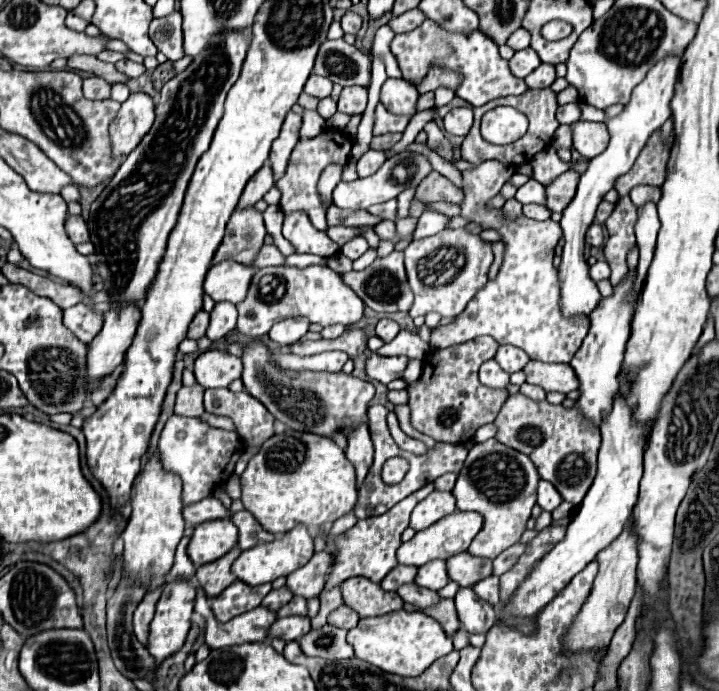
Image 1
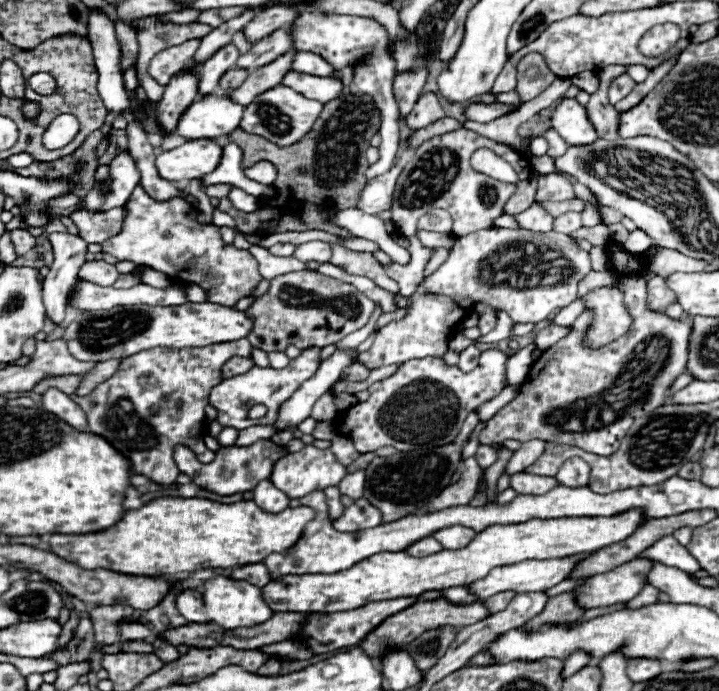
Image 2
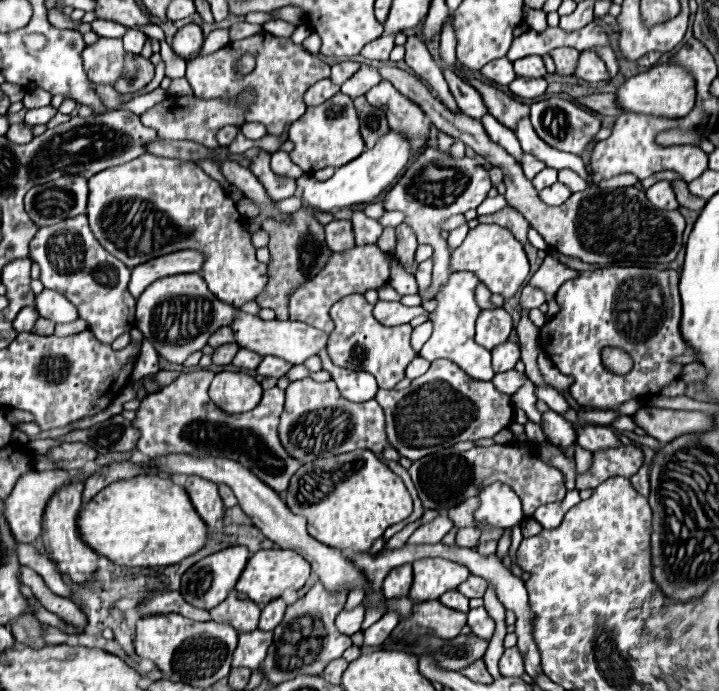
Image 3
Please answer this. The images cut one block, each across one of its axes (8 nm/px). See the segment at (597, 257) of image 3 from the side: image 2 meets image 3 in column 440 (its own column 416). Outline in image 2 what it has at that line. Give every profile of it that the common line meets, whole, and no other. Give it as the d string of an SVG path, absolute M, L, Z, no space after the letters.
M428 92L428 94L422 94L418 98L418 104L414 106L414 110L408 116L408 126L410 126L410 130L416 132L416 130L426 128L428 124L432 124L444 116L446 114L444 114L438 98L432 92Z

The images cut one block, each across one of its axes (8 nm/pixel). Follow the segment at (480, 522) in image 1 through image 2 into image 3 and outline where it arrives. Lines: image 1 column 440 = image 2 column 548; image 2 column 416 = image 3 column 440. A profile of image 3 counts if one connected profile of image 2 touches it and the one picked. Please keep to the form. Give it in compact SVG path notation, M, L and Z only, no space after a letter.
M423 558L416 560L414 584L408 598L412 602L438 600L446 590L458 588L468 576L468 568L444 558Z

